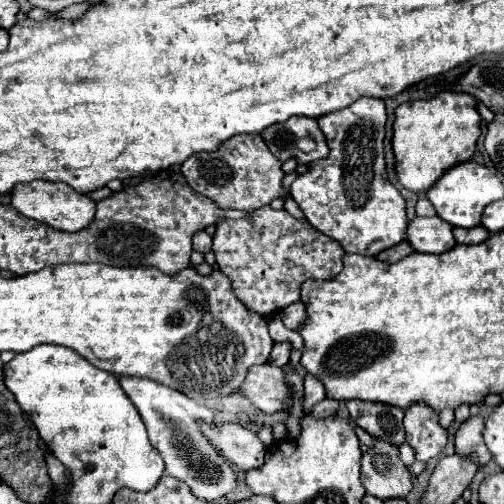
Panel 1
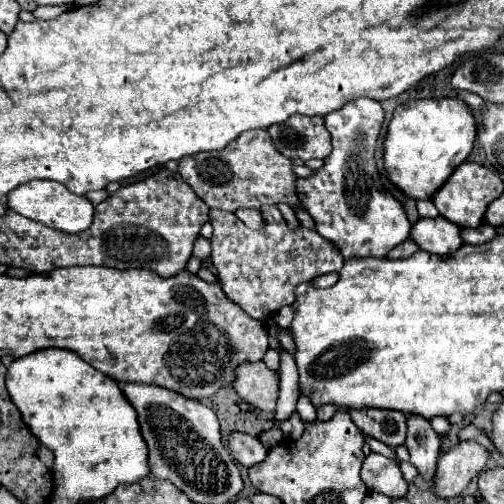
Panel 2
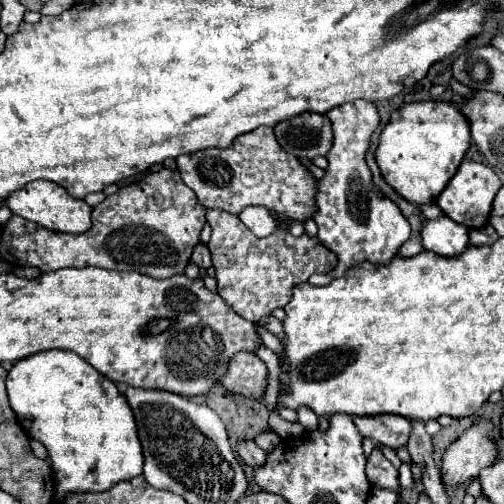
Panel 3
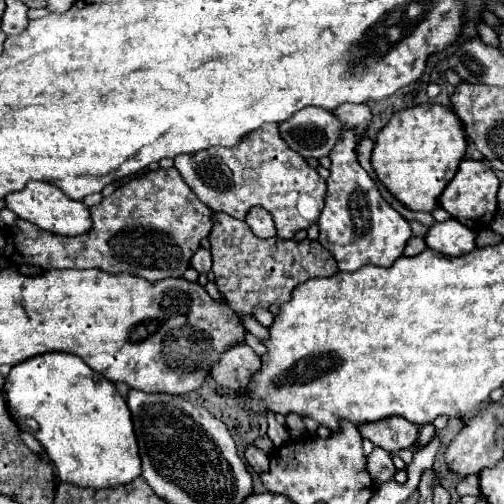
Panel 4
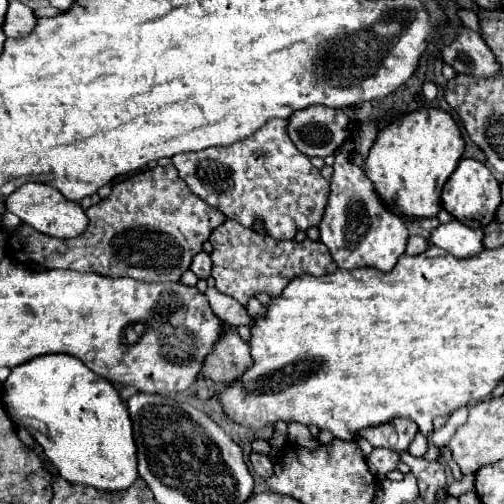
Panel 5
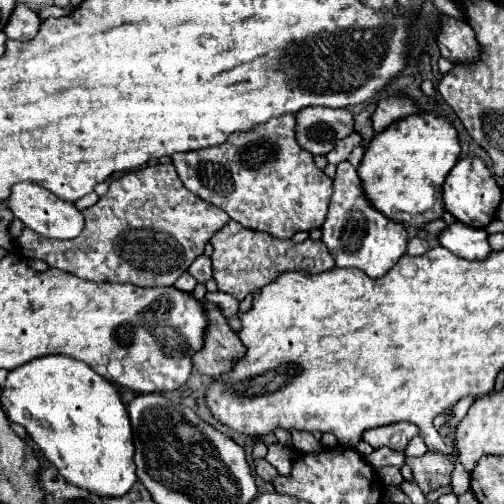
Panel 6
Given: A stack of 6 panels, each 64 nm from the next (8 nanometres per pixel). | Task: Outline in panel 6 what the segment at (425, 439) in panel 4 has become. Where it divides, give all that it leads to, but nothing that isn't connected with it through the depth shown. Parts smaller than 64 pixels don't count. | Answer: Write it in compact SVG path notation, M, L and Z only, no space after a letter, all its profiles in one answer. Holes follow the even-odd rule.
M418 435L414 440L411 440L406 446L406 450L404 450L404 454L410 457L420 457L424 452L426 452L428 448L426 448L426 444L424 444L424 440L422 440L422 436Z

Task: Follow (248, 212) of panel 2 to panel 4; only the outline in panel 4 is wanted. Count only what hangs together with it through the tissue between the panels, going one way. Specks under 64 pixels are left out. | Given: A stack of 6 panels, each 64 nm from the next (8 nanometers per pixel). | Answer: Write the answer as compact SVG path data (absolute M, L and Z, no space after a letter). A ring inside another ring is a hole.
M260 207L252 208L245 219L252 232L259 238L276 236L276 228L269 212Z

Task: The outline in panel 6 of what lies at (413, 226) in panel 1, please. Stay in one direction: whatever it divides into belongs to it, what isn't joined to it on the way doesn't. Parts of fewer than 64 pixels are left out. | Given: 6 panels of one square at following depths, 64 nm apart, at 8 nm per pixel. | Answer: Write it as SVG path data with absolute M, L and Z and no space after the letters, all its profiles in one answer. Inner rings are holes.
M454 222L438 238L444 248L466 260L486 260L492 252L484 228L468 228L466 224Z

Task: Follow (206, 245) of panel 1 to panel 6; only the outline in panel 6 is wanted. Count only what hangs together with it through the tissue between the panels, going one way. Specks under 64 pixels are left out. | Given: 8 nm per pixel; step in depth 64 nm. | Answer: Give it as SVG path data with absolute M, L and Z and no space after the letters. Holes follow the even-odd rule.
M198 256L194 262L192 262L192 266L188 268L188 272L198 280L198 282L202 282L202 284L206 284L210 278L212 278L212 262L210 262L210 258L208 256Z

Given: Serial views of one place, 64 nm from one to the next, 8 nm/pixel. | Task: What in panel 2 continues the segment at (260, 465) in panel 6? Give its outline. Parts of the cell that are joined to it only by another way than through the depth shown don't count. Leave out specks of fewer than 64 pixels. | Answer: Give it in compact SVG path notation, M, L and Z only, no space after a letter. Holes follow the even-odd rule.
M234 432L228 438L228 446L232 450L232 456L246 468L260 464L266 458L266 448L260 444L258 438L242 432Z

